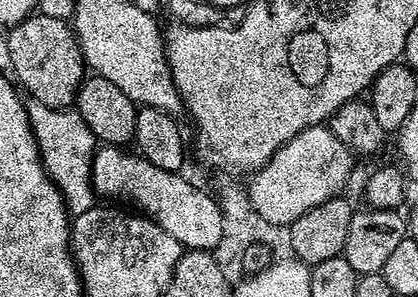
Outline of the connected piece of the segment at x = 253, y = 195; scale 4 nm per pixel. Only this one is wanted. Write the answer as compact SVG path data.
M327 126L303 128L285 142L261 168L251 173L246 193L265 225L287 226L303 212L339 197L352 172L353 153Z

